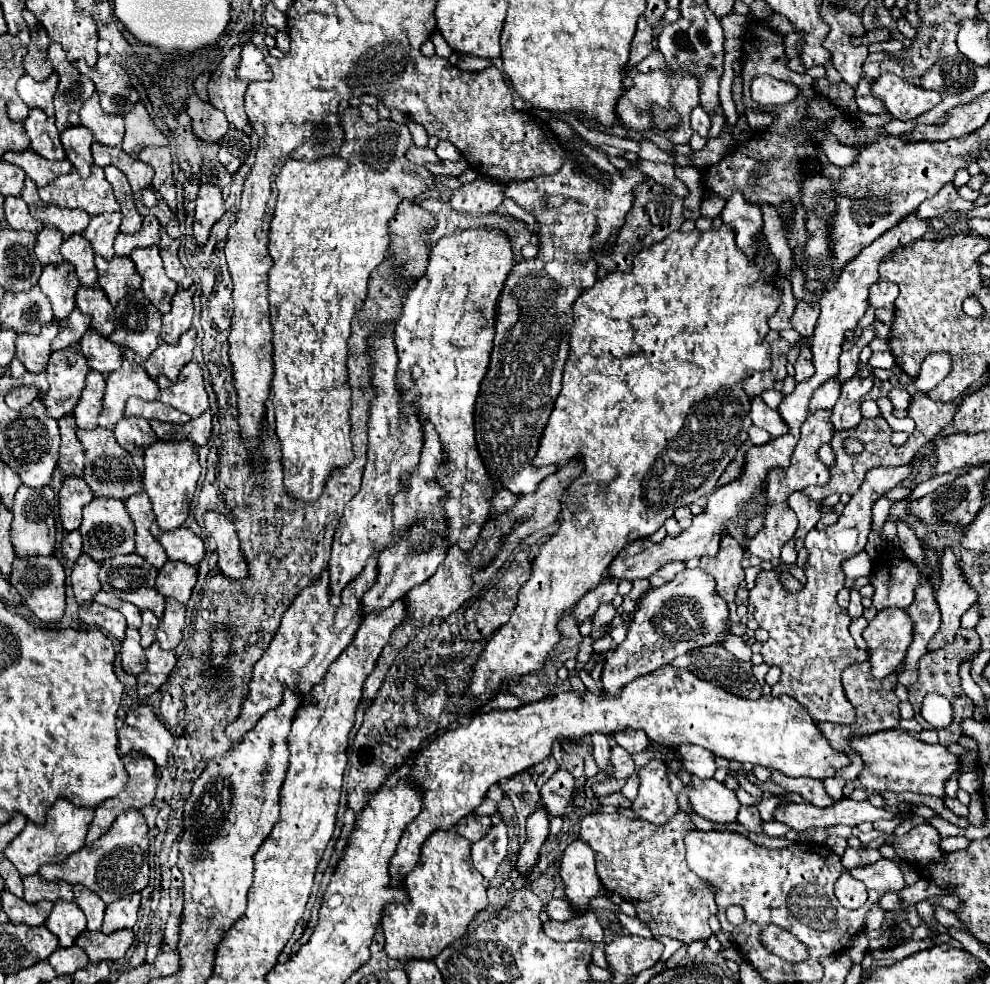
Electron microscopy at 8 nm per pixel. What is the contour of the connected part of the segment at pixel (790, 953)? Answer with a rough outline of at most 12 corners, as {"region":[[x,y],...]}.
{"region":[[766,927],[762,943],[788,961],[806,959],[806,947],[780,927]]}

